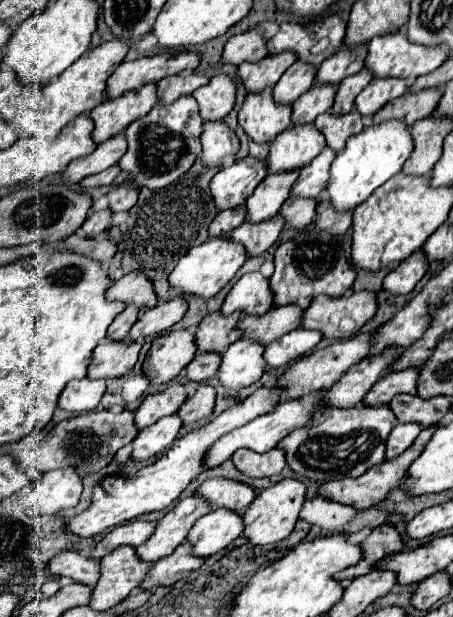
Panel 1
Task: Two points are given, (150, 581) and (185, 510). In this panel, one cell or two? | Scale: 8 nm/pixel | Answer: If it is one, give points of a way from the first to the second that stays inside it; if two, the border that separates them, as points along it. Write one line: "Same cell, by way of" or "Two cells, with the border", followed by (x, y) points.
Two cells, with the border (152, 563), (161, 560), (161, 558), (166, 558), (169, 554), (175, 552), (177, 546), (186, 541)

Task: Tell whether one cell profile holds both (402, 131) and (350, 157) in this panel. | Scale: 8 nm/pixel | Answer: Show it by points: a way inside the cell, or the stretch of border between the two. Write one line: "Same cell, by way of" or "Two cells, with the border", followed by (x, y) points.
Same cell, by way of (380, 147), (356, 162)

